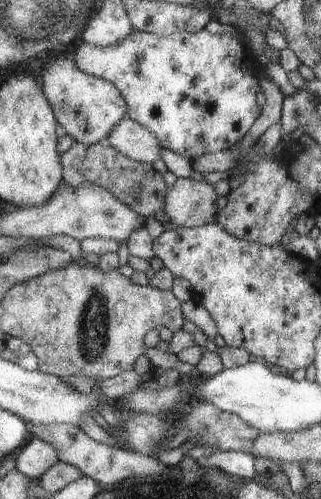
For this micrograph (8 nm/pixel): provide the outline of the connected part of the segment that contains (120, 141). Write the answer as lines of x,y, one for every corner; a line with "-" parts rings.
122,119
104,139
106,146
114,147
122,155
137,159
140,163
154,163
160,158
161,143
158,136
148,131
141,123

